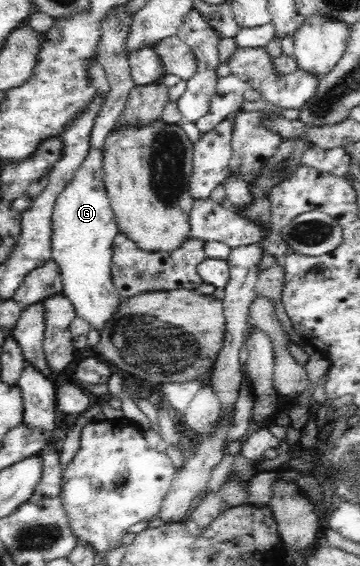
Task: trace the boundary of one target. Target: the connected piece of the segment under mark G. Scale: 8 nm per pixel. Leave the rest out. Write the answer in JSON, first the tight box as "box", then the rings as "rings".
{"box":[52,148,123,333],"rings":[[[90,148],[81,166],[77,168],[73,178],[57,198],[52,215],[52,258],[61,273],[62,293],[75,307],[76,317],[85,320],[91,329],[103,333],[105,326],[112,320],[123,298],[117,293],[112,279],[113,240],[120,234],[120,229],[110,206],[110,199],[102,172],[102,148]]]}

